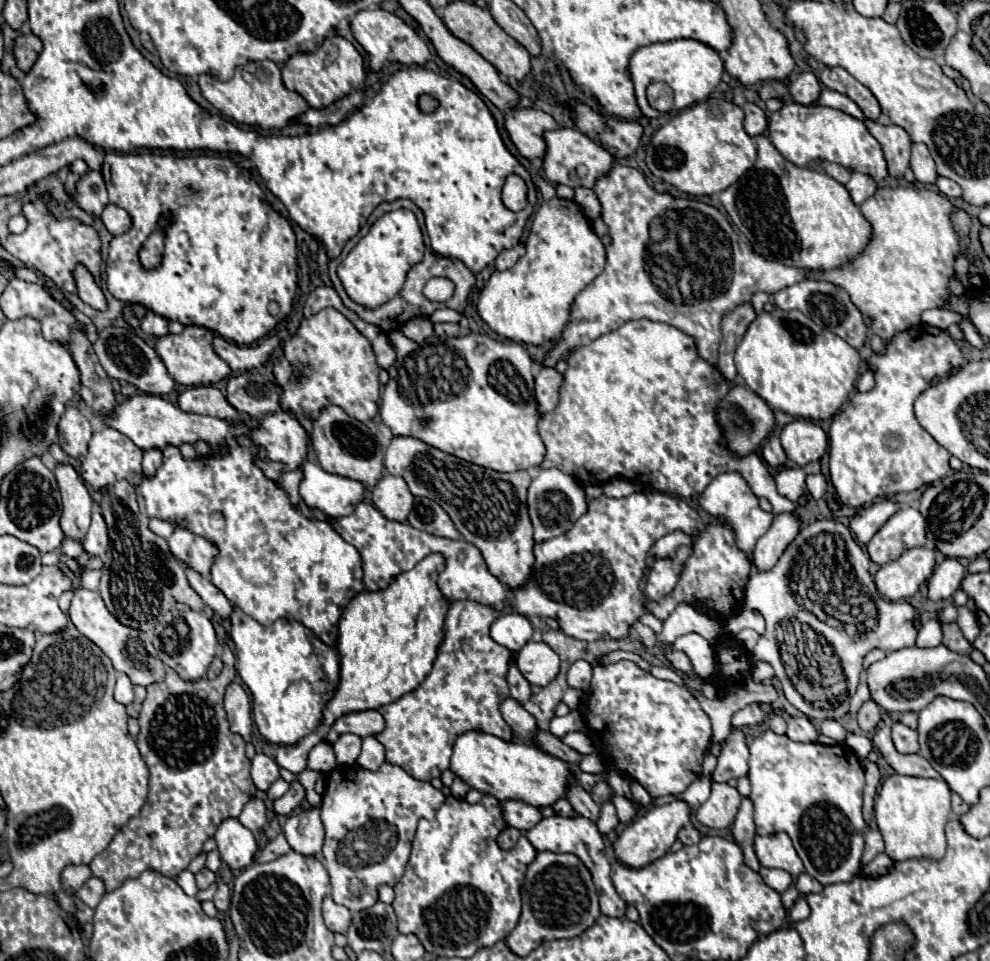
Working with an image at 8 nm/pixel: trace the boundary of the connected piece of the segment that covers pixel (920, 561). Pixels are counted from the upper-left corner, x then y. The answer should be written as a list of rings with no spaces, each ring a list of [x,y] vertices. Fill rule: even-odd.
[[[910,548],[898,560],[884,564],[876,576],[876,588],[888,600],[904,600],[918,592],[936,566],[936,554],[930,548]]]

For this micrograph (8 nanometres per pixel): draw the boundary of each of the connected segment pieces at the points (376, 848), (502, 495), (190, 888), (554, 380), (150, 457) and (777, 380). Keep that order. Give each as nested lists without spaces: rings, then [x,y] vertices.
[[[384,762],[376,772],[364,772],[362,768],[354,768],[348,778],[346,768],[338,766],[326,776],[326,790],[322,794],[322,824],[326,830],[326,840],[320,852],[320,862],[326,866],[332,884],[332,900],[336,904],[346,906],[350,912],[360,912],[378,902],[378,886],[388,884],[394,886],[406,868],[410,856],[410,844],[416,832],[416,824],[420,818],[432,820],[440,804],[444,802],[444,794],[436,790],[430,782],[416,780],[408,772],[404,772],[396,764]]]
[[[410,436],[392,438],[384,456],[384,468],[388,474],[404,478],[412,496],[426,496],[436,500],[452,518],[464,540],[480,550],[488,570],[502,584],[512,590],[524,588],[534,566],[532,522],[526,508],[530,474],[526,470],[512,474],[488,470]]]
[[[184,870],[178,878],[176,878],[176,882],[180,884],[180,888],[188,894],[188,896],[196,896],[196,892],[198,892],[198,888],[196,888],[196,880],[194,880],[194,874],[190,872],[190,870]]]
[[[542,368],[536,378],[536,402],[538,402],[538,414],[552,412],[558,400],[558,388],[560,388],[562,374],[554,368]]]
[[[158,448],[144,450],[142,470],[144,470],[144,472],[152,472],[152,468],[156,468],[156,464],[160,464],[160,450],[158,450]]]
[[[780,310],[762,312],[746,330],[740,346],[734,352],[734,362],[744,384],[756,392],[766,404],[774,410],[782,410],[794,418],[808,420],[828,420],[832,418],[842,404],[848,400],[848,394],[856,386],[860,356],[836,334],[820,328],[814,320],[804,316],[800,310]]]

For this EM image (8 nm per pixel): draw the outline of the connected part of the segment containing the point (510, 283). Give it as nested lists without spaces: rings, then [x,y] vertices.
[[[552,198],[538,208],[530,240],[526,238],[524,246],[526,252],[512,268],[494,272],[484,284],[478,298],[478,314],[498,336],[542,346],[562,336],[574,298],[604,270],[606,250],[582,208],[574,200],[562,198]]]

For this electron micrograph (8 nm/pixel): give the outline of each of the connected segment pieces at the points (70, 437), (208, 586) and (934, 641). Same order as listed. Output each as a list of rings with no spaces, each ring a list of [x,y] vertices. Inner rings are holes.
[[[68,406],[58,422],[60,448],[72,458],[82,458],[88,452],[90,438],[92,438],[92,428],[88,418],[80,414],[76,408]]]
[[[186,568],[186,576],[188,576],[190,586],[192,586],[192,588],[198,592],[198,596],[204,600],[204,604],[208,604],[220,618],[230,620],[232,604],[228,604],[228,598],[226,598],[208,578],[202,578],[198,572],[192,572],[190,568]]]
[[[928,620],[916,640],[916,646],[924,648],[924,646],[938,646],[942,642],[942,626],[938,620]]]

